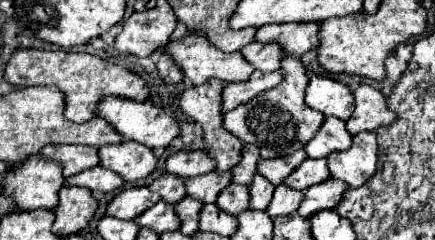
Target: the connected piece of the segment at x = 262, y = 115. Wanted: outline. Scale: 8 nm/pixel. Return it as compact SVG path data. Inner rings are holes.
M290 55L288 59L284 59L282 69L286 71L284 83L280 83L272 91L264 91L264 95L258 95L256 99L252 99L252 103L240 105L224 113L224 127L228 127L228 131L232 131L240 141L260 147L262 159L276 159L276 157L292 155L294 151L302 149L316 135L316 131L322 127L326 119L324 115L320 115L318 111L312 111L304 103L304 93L310 83L306 67L296 57ZM272 119L278 119L278 121L272 123Z

